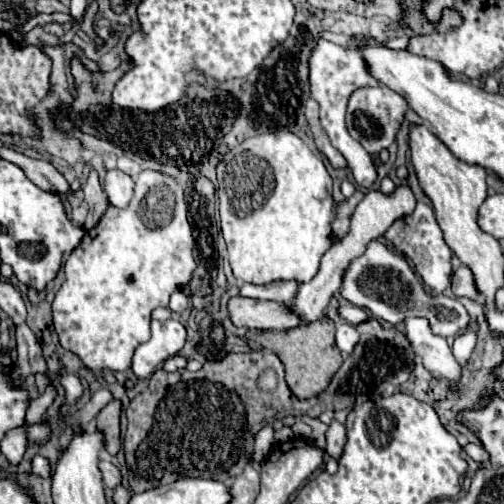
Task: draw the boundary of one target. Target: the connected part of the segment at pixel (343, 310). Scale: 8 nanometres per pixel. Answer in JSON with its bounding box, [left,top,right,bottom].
[337,305,367,325]

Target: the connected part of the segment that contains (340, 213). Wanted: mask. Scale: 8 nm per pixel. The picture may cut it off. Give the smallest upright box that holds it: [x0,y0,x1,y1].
[333,191,363,239]

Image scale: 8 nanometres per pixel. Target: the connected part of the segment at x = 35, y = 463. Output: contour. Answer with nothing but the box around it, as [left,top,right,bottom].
[31,455,51,477]

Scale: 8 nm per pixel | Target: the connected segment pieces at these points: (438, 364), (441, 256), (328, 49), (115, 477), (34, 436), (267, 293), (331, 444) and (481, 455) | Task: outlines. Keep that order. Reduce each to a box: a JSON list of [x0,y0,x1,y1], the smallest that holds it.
[[405,317,461,393],[385,203,451,295],[309,41,379,189],[101,461,121,489],[29,423,49,443],[239,281,297,303],[325,421,347,459],[465,443,489,463]]

